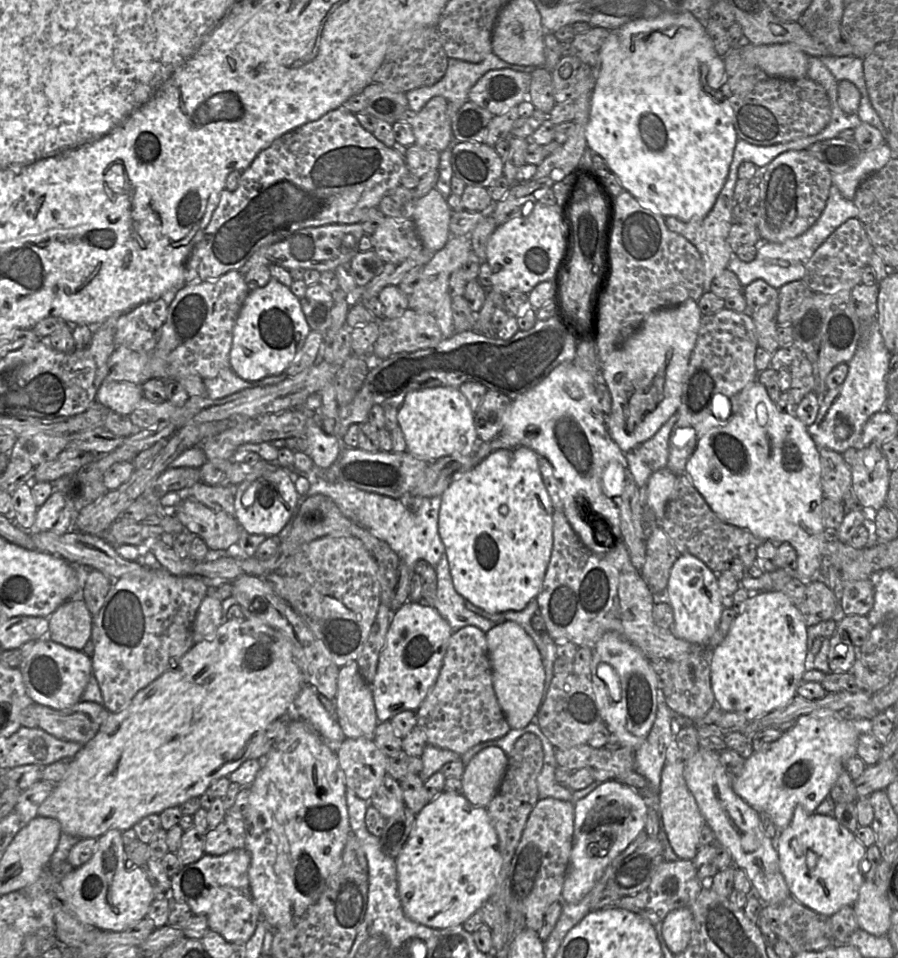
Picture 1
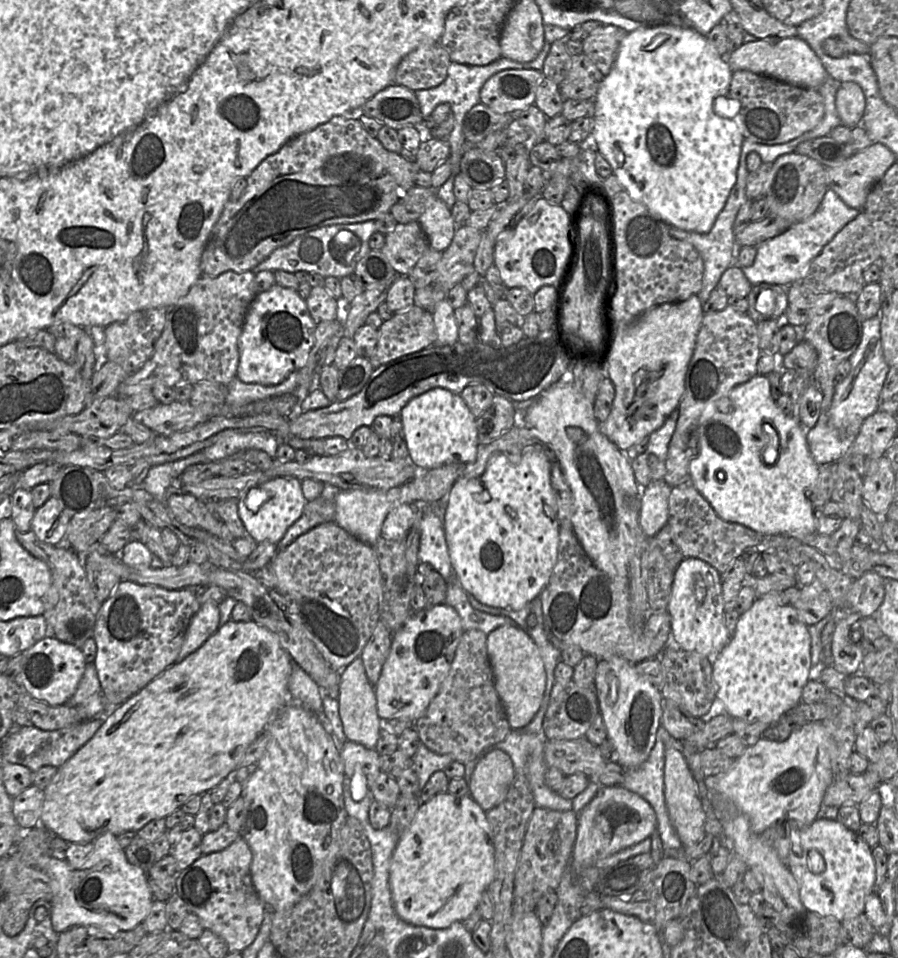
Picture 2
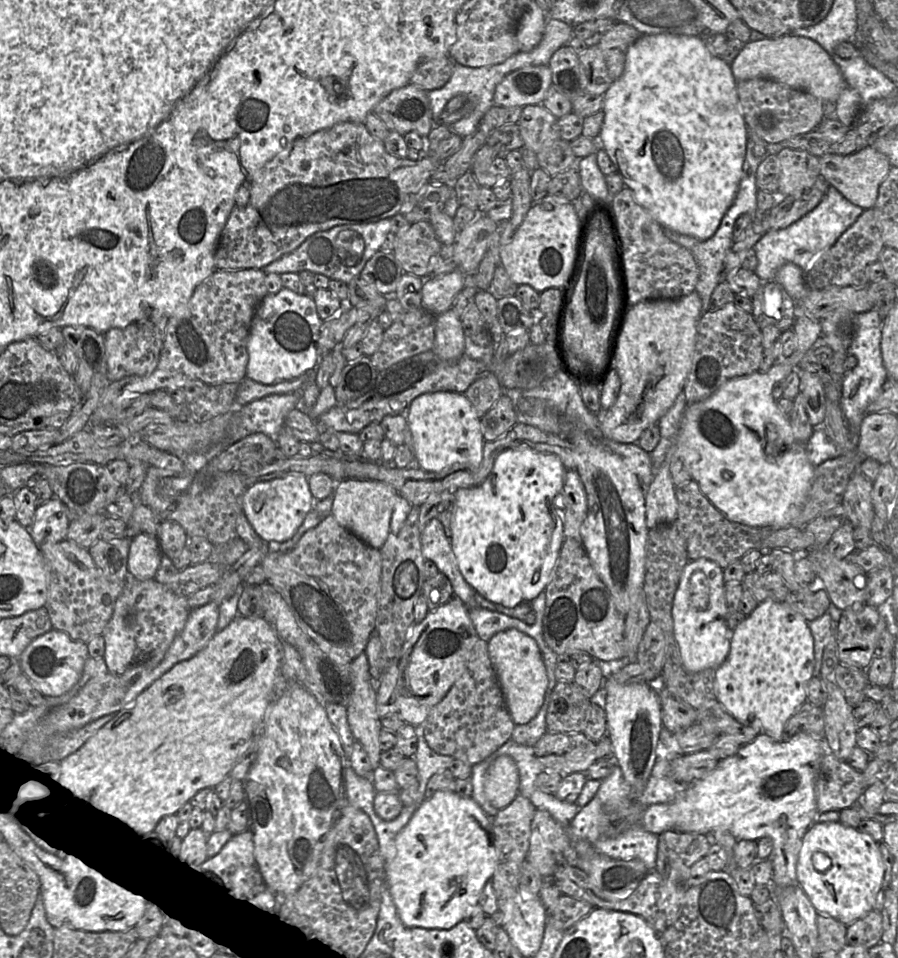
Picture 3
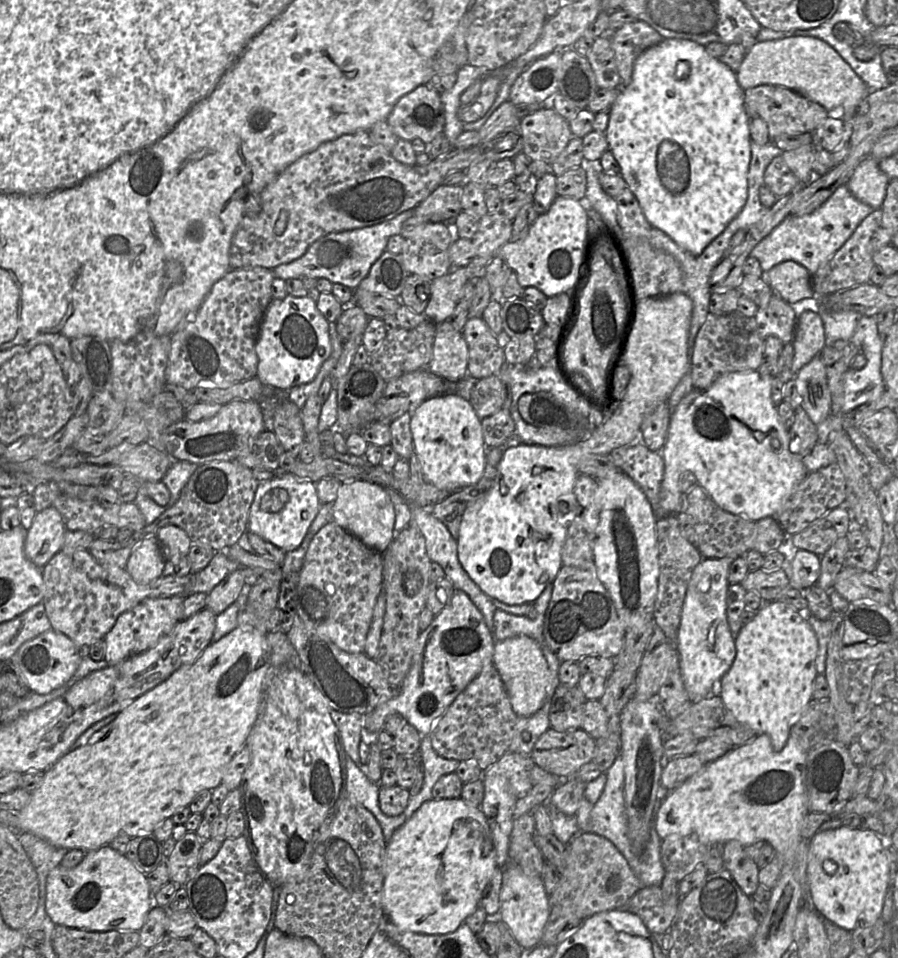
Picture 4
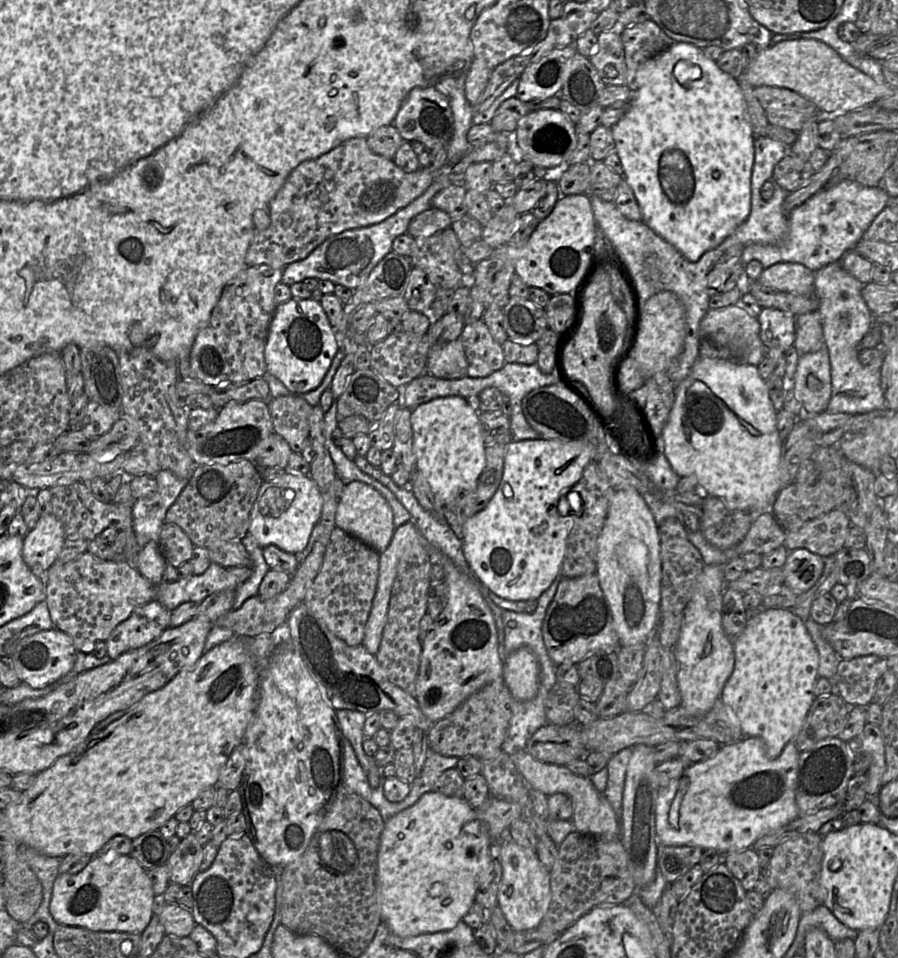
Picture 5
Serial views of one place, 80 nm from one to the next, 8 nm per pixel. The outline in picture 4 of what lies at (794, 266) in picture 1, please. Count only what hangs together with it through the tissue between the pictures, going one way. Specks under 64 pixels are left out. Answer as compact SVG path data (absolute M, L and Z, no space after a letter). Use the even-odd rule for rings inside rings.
M842 185L813 212L800 217L788 215L758 242L749 256L758 259L764 273L777 264L792 260L804 266L813 275L834 256L862 220L874 210L855 198L846 185Z

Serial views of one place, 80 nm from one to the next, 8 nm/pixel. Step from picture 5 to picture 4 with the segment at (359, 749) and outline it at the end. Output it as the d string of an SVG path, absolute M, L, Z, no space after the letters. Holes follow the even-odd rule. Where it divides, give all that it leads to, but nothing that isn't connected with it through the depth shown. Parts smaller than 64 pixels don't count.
M331 709L330 716L339 731L345 758L351 758L362 770L363 764L359 759L359 744L363 737L364 715Z

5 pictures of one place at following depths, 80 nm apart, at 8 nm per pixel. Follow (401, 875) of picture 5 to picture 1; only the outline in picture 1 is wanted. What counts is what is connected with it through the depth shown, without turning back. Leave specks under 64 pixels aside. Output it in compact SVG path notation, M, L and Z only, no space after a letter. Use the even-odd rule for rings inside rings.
M443 791L415 815L411 832L395 862L398 895L405 915L419 924L445 929L462 925L491 897L502 857L487 808L474 806L463 795Z

